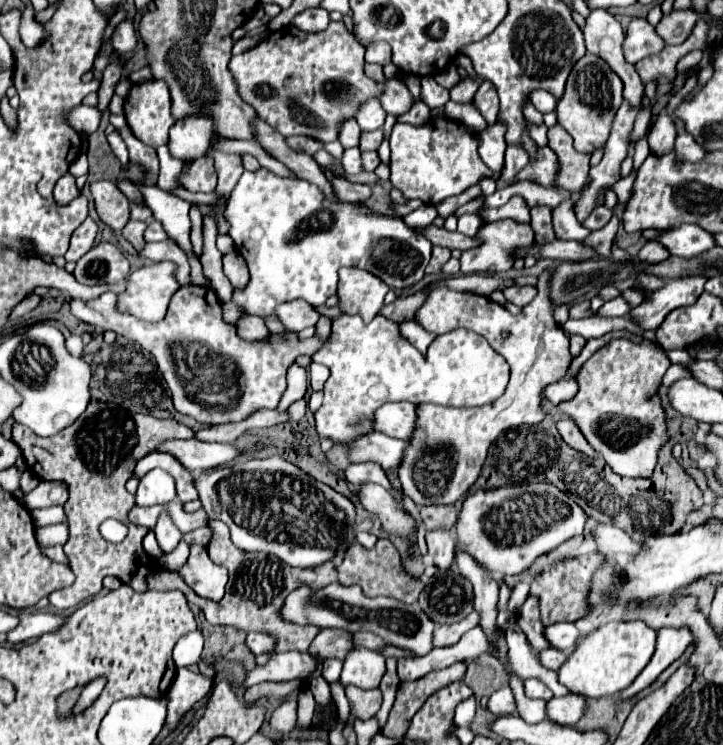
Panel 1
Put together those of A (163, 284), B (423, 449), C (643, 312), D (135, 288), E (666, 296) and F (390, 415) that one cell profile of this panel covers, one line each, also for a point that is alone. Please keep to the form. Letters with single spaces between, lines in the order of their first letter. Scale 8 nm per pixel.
A D
B
C E
F

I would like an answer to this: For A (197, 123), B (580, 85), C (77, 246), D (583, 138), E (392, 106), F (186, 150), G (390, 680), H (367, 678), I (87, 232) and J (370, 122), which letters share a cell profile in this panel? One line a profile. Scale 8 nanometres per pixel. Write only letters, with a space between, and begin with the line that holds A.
A F
B D
C I
E
G
H
J

